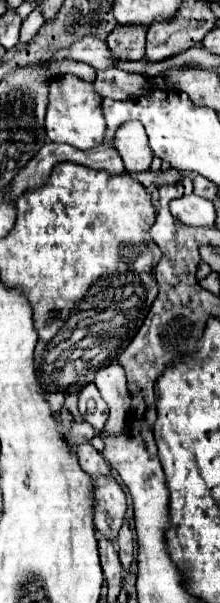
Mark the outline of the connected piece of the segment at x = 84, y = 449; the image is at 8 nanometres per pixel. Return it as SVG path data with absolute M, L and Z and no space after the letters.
M84 442L76 448L76 456L78 456L78 462L80 466L92 476L92 474L110 474L110 466L108 462L102 458L102 454L90 444L90 442Z

